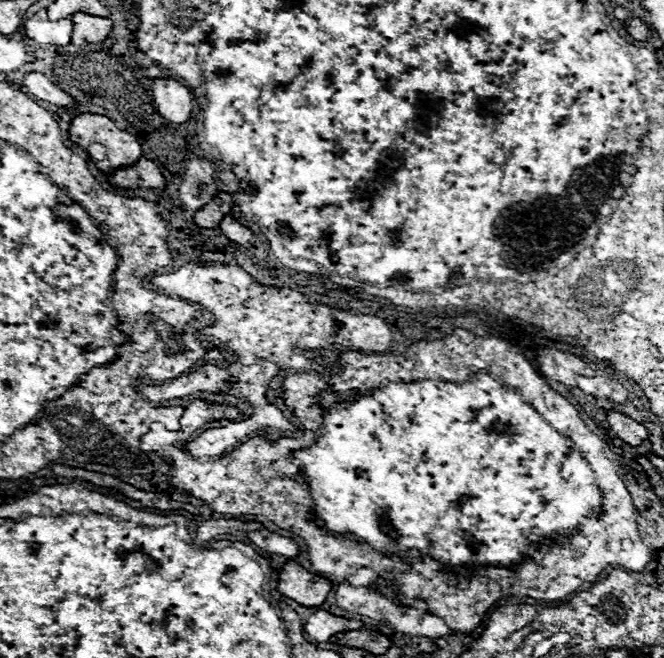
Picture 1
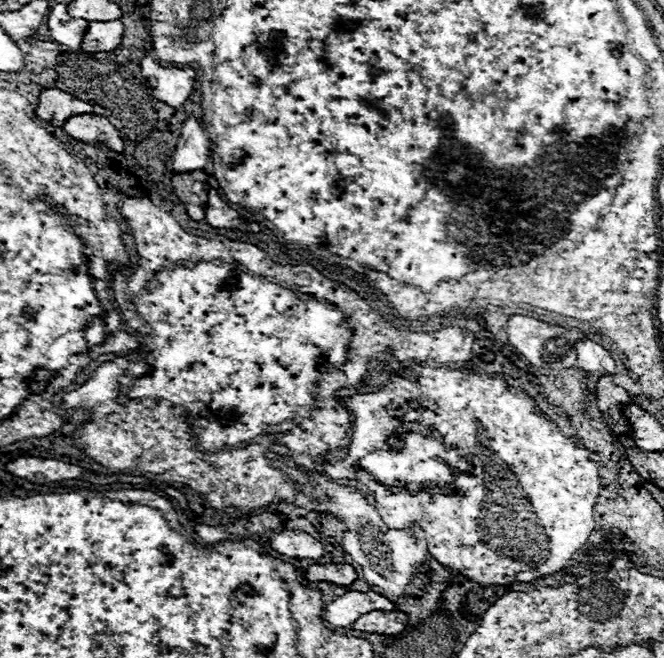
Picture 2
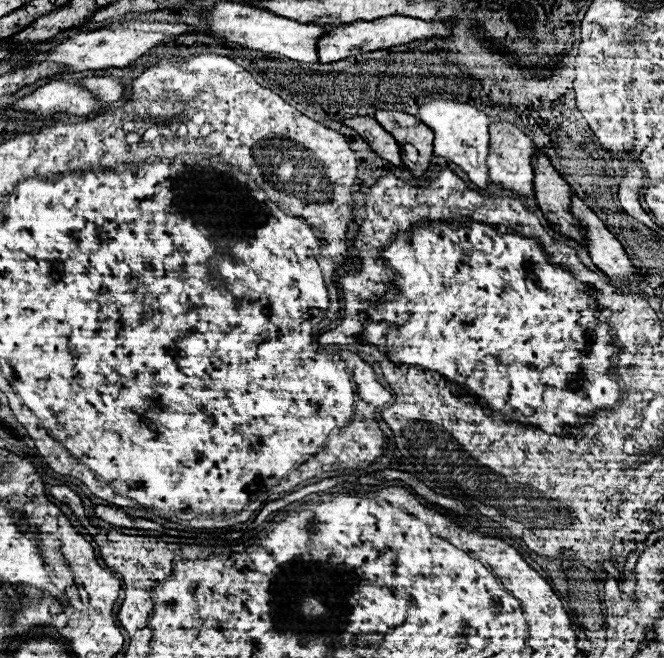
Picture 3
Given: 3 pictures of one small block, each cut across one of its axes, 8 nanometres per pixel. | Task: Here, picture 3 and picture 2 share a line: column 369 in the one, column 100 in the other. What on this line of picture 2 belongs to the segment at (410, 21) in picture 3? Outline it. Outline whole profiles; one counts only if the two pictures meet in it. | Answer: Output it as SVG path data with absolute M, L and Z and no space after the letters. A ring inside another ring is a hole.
M120 20L110 22L90 22L88 32L82 42L86 52L110 52L120 46L124 36L124 24Z

